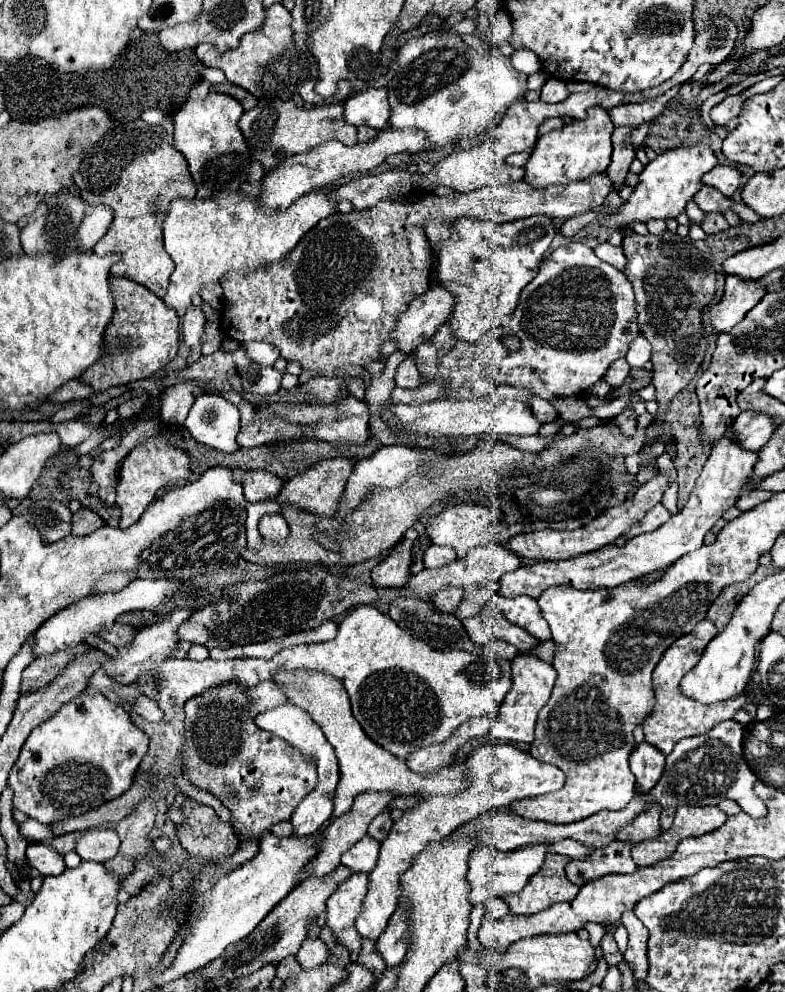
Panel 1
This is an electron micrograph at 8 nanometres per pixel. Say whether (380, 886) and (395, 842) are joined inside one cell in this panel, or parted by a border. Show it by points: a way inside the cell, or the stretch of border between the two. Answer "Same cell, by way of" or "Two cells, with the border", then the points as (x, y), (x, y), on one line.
Same cell, by way of (387, 864)

